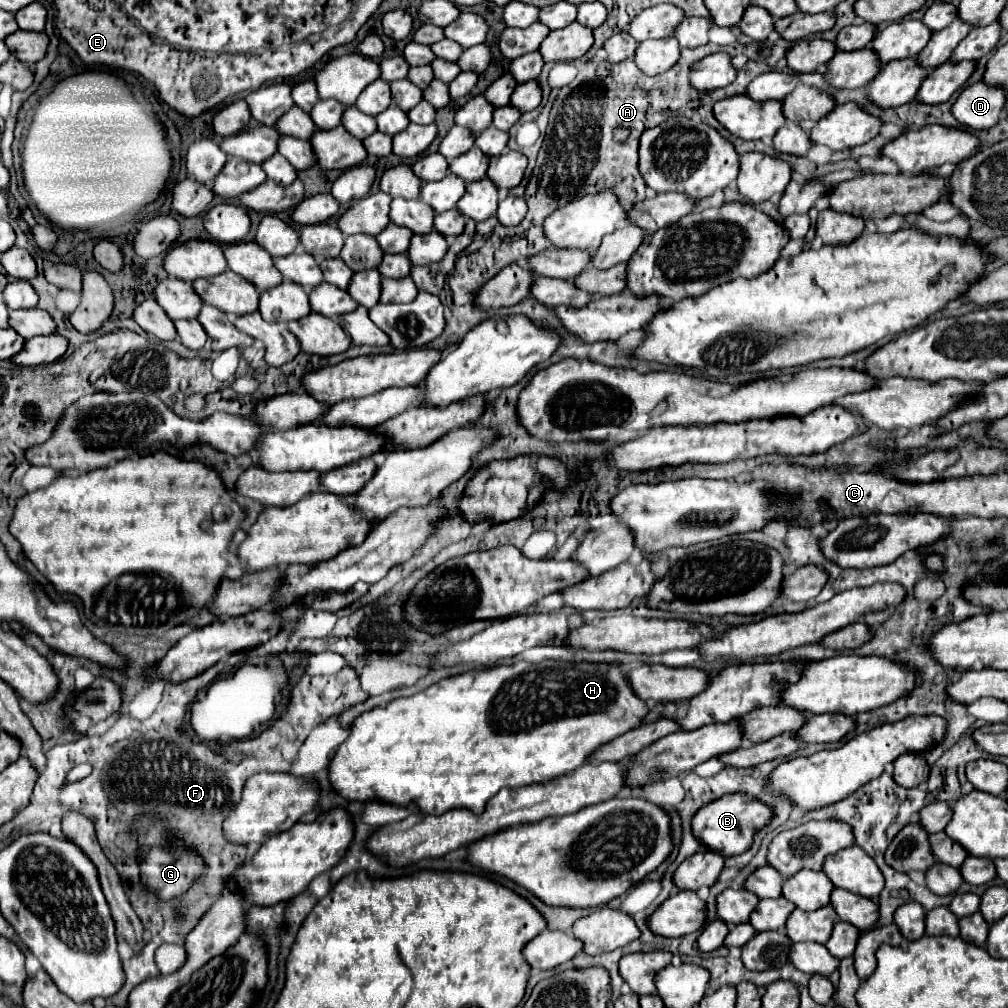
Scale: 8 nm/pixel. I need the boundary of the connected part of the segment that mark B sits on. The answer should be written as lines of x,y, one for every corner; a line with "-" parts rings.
732,793
720,797
720,801
712,801
712,805
702,807
692,819
692,831
712,851
724,857
732,857
748,851
754,841
754,835
760,829
764,829
772,819
774,819
774,809
770,805
746,793

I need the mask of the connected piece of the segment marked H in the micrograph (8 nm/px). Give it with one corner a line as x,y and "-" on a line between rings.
546,659
536,665
516,661
510,665
470,669
442,679
412,697
394,699
384,707
364,711
352,723
350,737
330,761
330,781
346,799
366,801
378,793
390,805
416,801
430,815
440,815
454,807
482,813
486,801
502,787
520,787
572,773
598,747
638,727
648,711
648,705
636,697
618,661
572,663

